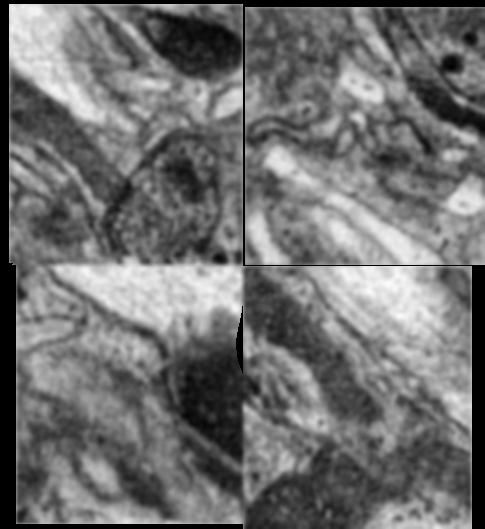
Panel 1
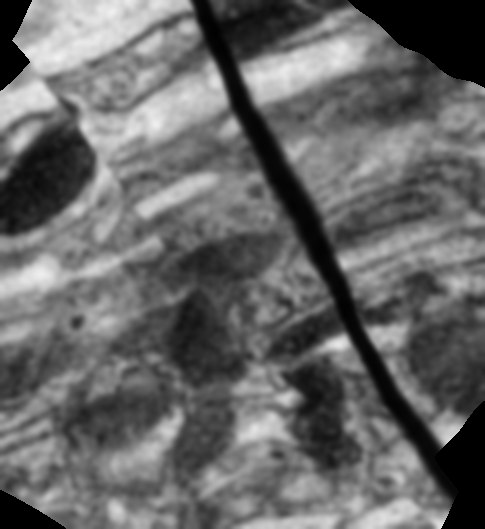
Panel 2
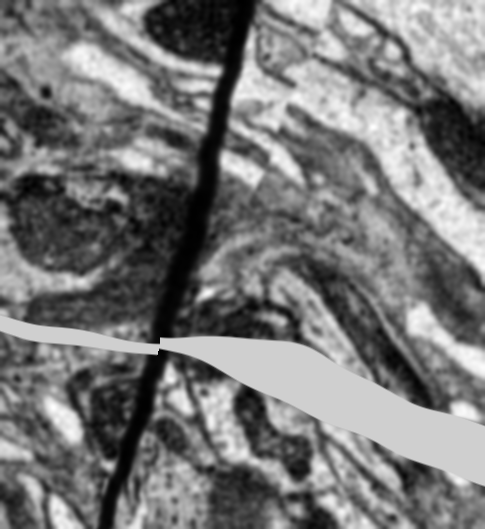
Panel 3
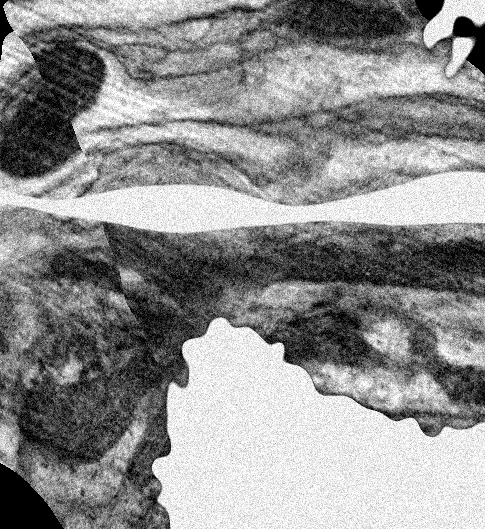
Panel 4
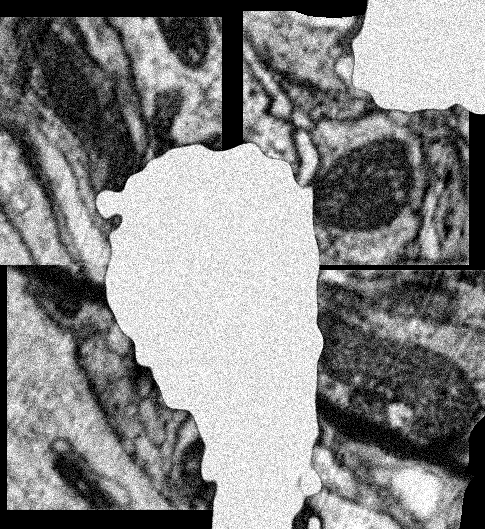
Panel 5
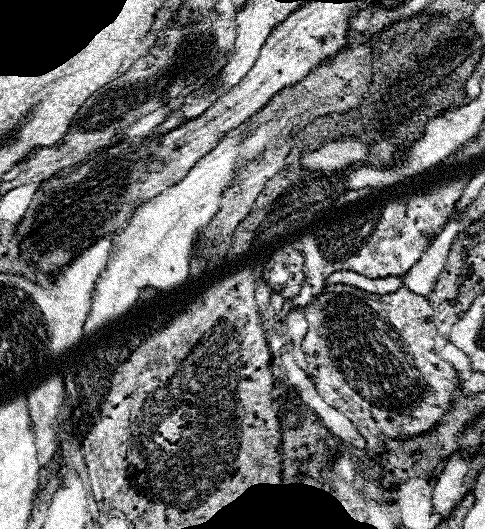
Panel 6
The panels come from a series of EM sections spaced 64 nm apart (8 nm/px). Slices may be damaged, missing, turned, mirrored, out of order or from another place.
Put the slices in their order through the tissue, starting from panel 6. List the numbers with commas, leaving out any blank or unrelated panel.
6, 5, 4, 3, 2, 1

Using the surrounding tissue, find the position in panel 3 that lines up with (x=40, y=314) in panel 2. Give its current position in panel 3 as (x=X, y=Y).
(x=109, y=105)

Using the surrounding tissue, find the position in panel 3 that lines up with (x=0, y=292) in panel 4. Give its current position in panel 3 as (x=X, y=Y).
(x=67, y=100)

